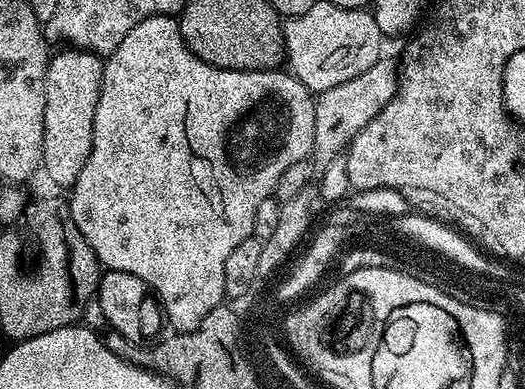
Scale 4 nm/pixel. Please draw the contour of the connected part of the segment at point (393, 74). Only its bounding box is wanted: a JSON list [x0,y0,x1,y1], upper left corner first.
[314,55,400,163]

